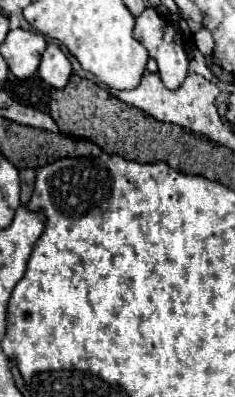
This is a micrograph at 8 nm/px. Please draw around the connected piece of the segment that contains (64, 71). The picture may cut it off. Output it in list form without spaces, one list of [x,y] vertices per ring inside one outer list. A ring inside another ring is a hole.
[[[48,45],[42,59],[40,59],[40,65],[38,65],[38,75],[40,79],[44,79],[48,85],[56,87],[56,89],[62,89],[70,75],[72,75],[72,67],[70,67],[70,61],[68,57],[62,53],[62,49],[58,45]]]

